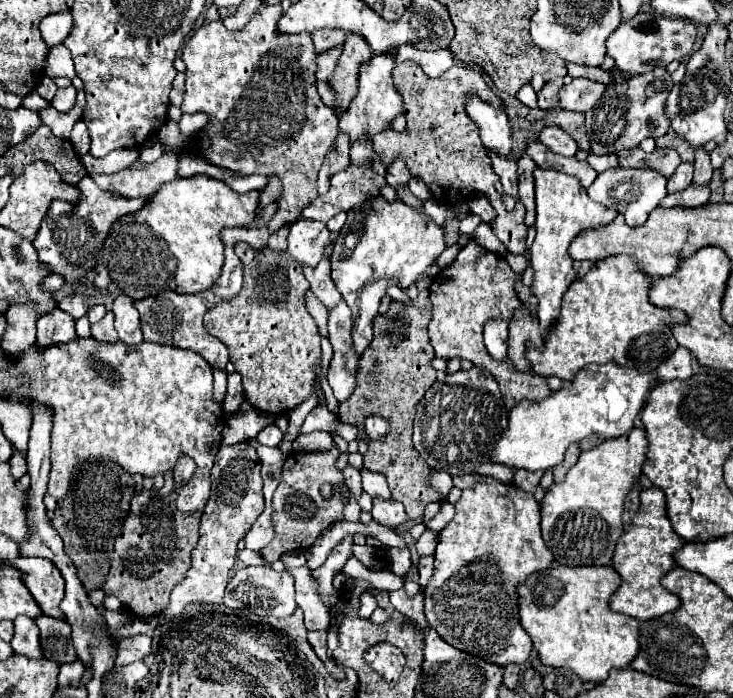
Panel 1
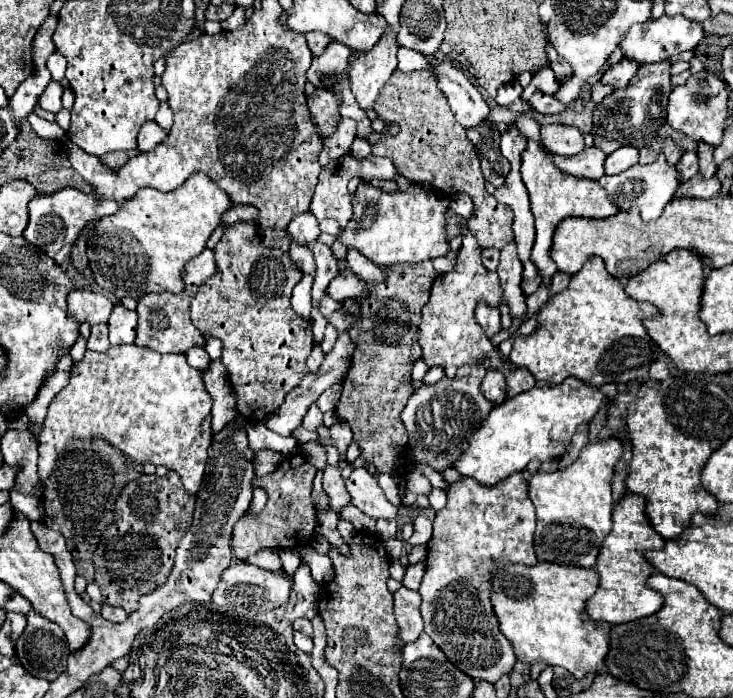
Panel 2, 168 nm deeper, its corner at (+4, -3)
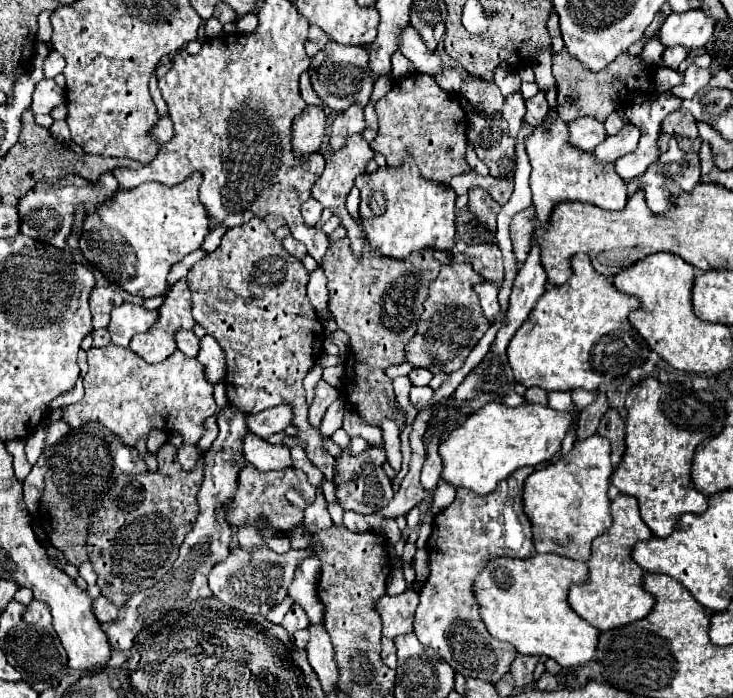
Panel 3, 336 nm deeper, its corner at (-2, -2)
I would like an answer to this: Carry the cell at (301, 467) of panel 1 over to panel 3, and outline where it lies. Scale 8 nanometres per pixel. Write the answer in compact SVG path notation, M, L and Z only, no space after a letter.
M253 465L243 467L239 475L239 489L237 495L233 497L233 507L229 507L229 523L235 527L251 523L257 531L261 531L263 529L261 521L265 521L267 527L281 533L289 533L291 529L303 525L303 515L305 515L305 509L295 507L287 501L285 495L289 489L297 489L305 497L305 505L311 505L315 501L315 487L307 481L307 475L301 469L289 467L281 471L261 473Z

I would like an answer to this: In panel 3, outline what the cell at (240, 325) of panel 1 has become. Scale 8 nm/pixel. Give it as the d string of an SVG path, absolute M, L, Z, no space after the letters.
M251 219L245 225L229 229L221 245L213 253L197 261L187 275L187 283L193 295L193 319L219 341L227 355L225 385L229 403L245 415L259 413L261 409L281 403L293 403L293 425L299 427L297 437L307 441L307 457L323 471L325 479L335 485L335 459L325 451L319 428L312 427L308 421L309 406L305 403L303 391L303 379L321 355L321 343L325 339L325 329L305 293L307 281L309 273L303 263L299 259L293 259L283 249L281 241L275 239L263 219Z

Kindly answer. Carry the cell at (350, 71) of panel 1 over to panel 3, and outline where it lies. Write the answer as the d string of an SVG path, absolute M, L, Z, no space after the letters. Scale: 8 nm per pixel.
M307 105L303 113L293 119L293 151L299 155L319 151L327 129L327 115L321 105Z

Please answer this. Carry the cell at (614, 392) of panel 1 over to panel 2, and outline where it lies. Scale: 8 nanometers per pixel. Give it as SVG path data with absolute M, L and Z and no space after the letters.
M567 378L559 386L531 388L519 396L497 404L487 420L467 438L467 448L453 464L461 476L469 476L483 486L495 486L513 472L521 472L533 458L541 462L563 456L579 424L591 422L607 396L577 378Z

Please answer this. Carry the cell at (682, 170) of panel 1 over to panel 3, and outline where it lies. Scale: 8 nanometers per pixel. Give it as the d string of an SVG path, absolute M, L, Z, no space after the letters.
M701 143L701 149L699 149L699 163L701 163L701 175L707 175L713 167L713 155L711 155L711 147L709 143Z

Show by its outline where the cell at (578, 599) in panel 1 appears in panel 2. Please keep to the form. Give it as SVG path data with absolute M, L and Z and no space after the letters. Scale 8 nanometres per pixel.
M537 562L533 566L509 564L495 572L491 578L491 606L517 660L527 664L543 660L549 666L569 670L575 678L599 670L609 652L611 626L585 616L585 602L597 586L599 574L595 568Z

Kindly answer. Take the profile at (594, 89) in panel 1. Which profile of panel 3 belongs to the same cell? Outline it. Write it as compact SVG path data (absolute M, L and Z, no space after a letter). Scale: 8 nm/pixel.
M537 93L533 99L525 101L527 105L527 113L525 113L525 121L531 125L539 125L543 121L543 117L547 115L547 99L545 93Z

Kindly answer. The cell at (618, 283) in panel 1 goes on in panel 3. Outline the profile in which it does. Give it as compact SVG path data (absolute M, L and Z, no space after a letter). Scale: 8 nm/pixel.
M575 255L571 259L571 267L573 275L569 277L569 281L559 287L551 287L543 293L543 297L531 311L531 317L517 329L507 347L507 357L513 375L525 387L537 385L545 391L597 391L599 387L611 383L615 377L627 375L631 369L641 367L651 353L647 341L641 339L639 343L639 333L629 323L629 313L637 311L639 299L617 291L609 277L593 269L589 255Z

